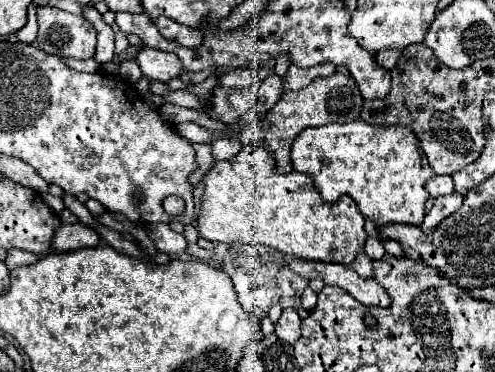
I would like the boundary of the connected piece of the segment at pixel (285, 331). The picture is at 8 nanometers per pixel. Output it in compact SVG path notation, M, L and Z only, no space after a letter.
M286 308L276 322L276 336L288 344L294 344L300 338L300 316L294 308Z

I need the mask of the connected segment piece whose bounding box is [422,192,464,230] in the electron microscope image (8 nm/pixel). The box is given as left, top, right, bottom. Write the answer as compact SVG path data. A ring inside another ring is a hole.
M452 192L448 196L436 198L432 210L426 214L426 218L422 222L424 230L434 228L436 224L440 224L440 220L444 220L444 216L450 216L452 212L456 212L462 206L462 202L464 202L464 194L460 194L460 192Z

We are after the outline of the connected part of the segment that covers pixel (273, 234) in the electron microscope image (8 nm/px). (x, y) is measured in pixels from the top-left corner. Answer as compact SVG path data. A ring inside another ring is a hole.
M244 146L230 160L218 160L214 168L204 176L198 230L202 238L212 242L264 244L294 258L338 264L352 264L356 254L364 250L366 242L364 216L360 214L352 196L340 196L340 200L334 204L324 202L320 194L312 188L312 180L308 180L308 176L300 172L290 172L284 176L276 174L272 156L258 146Z

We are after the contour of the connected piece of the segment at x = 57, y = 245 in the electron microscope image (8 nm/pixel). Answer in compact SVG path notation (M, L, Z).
M82 222L62 224L56 230L56 236L52 238L52 250L54 252L68 252L68 250L90 248L90 246L98 246L98 244L100 244L98 232L84 226Z

